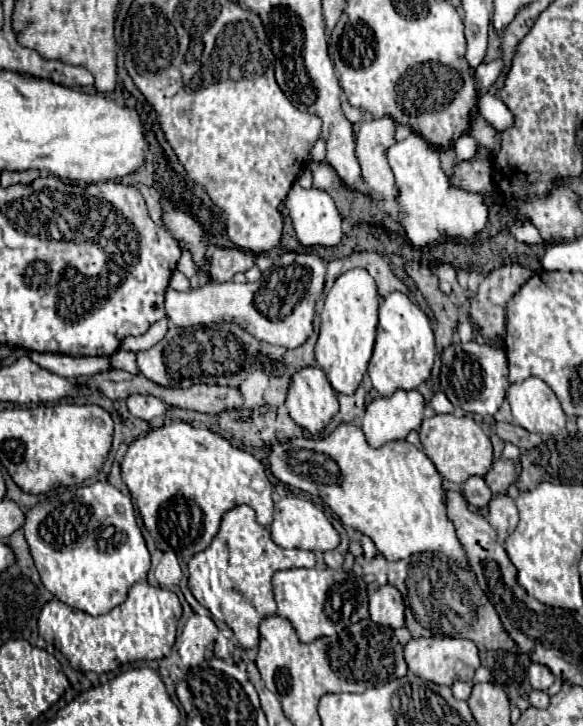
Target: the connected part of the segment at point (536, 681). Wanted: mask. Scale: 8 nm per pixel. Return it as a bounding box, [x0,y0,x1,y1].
[529,664,555,690]

